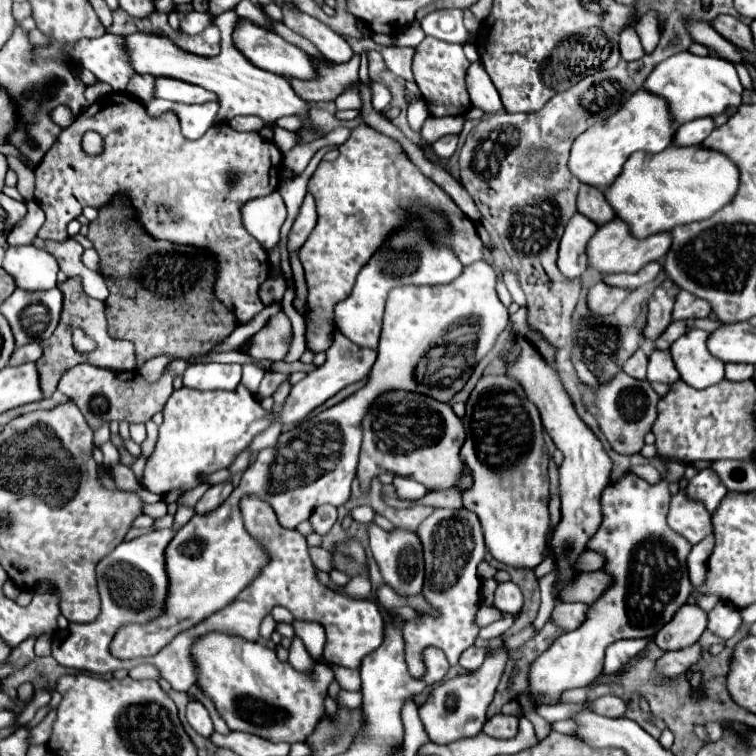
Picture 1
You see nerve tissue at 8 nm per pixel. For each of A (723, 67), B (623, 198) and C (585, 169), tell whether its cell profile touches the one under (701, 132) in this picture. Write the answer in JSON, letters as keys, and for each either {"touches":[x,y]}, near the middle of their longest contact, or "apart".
{"A":{"touches":[695,119]},"B":{"touches":[687,145]},"C":{"touches":[674,134]}}

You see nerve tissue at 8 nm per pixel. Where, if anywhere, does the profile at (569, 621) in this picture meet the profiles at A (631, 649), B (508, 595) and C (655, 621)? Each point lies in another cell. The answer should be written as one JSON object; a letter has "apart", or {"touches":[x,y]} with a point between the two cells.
{"A":"apart","B":"apart","C":{"touches":[583,622]}}

